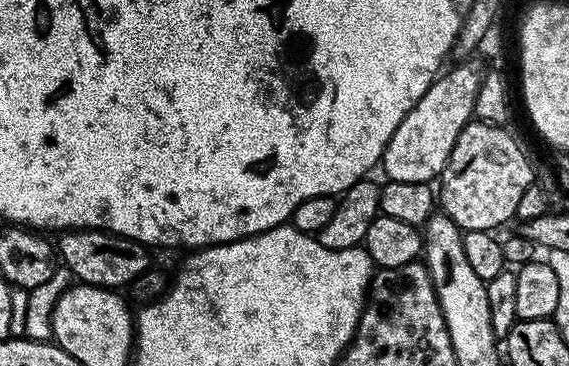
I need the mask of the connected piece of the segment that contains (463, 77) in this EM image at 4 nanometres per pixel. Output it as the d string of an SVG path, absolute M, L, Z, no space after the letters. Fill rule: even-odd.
M458 62L453 66L450 73L439 75L400 126L396 126L380 161L381 171L386 171L386 180L430 184L446 169L456 138L460 138L464 126L474 120L476 94L484 75L483 69L478 69L474 62Z

